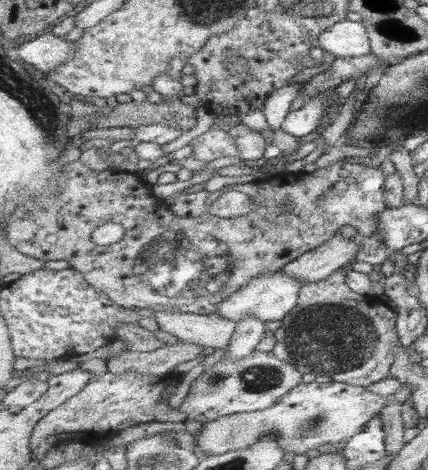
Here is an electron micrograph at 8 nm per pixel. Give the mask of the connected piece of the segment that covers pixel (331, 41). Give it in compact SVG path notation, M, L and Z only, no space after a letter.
M342 20L319 38L320 47L336 57L364 56L372 50L362 22Z

